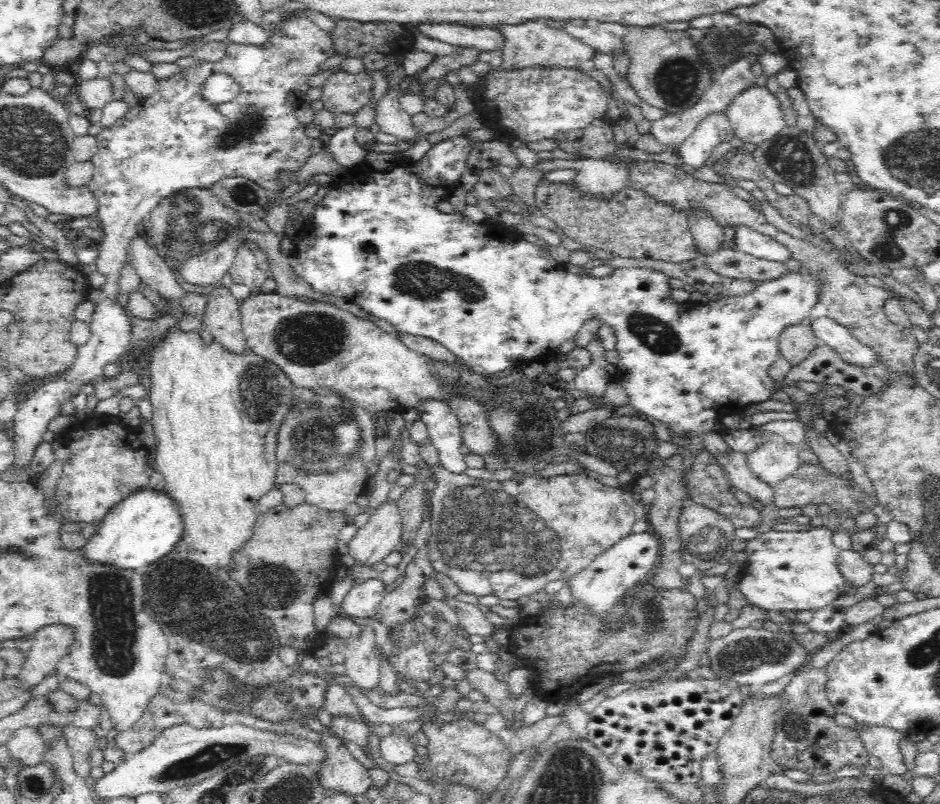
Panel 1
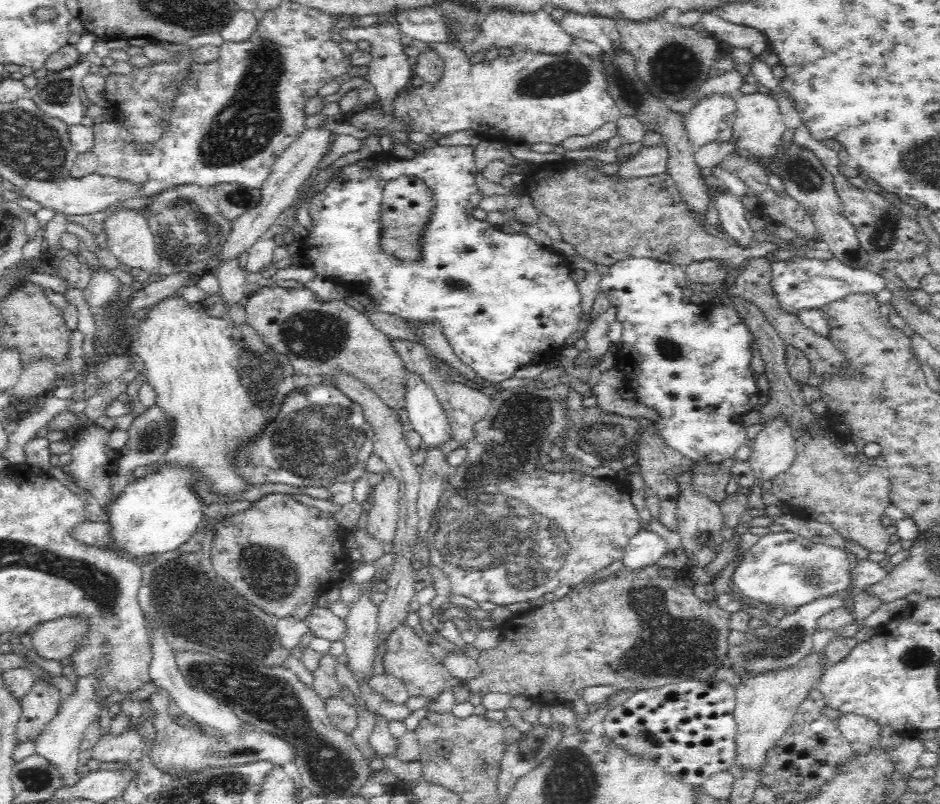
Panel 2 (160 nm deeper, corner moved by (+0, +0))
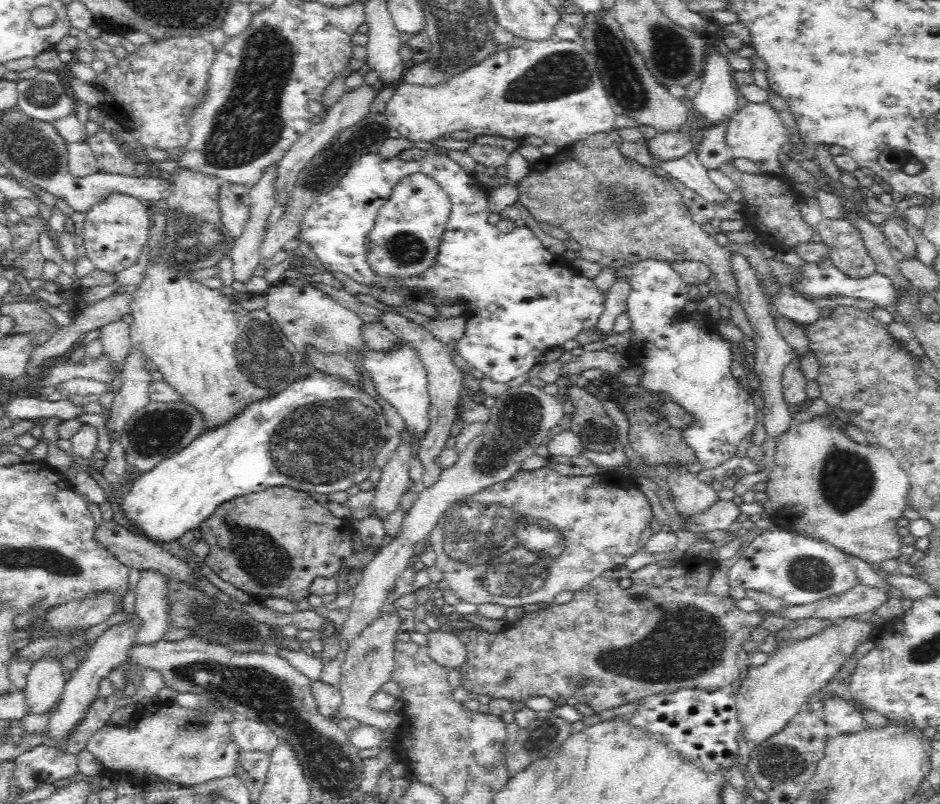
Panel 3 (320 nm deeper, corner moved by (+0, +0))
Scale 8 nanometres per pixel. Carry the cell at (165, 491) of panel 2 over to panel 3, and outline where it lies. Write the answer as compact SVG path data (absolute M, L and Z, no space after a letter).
M314 370L309 375L303 374L298 380L295 380L290 386L287 386L280 394L275 394L272 398L266 398L254 402L252 405L244 408L234 421L228 425L219 427L217 430L212 430L210 433L204 433L199 438L196 438L192 444L186 446L184 450L178 452L175 456L164 458L159 464L156 464L152 470L142 473L140 478L133 480L128 494L119 500L120 510L124 514L124 518L132 524L132 528L136 528L146 540L156 542L156 544L172 544L184 534L195 533L198 526L207 518L210 518L216 511L216 508L224 502L229 502L232 498L245 496L248 494L256 494L270 489L271 487L289 487L296 491L302 491L306 494L330 494L338 491L346 491L351 486L359 485L360 482L369 478L369 474L374 467L374 462L378 452L390 438L392 434L382 407L376 402L374 398L368 395L364 390L360 392L347 384L344 384L337 378L332 378L329 374Z

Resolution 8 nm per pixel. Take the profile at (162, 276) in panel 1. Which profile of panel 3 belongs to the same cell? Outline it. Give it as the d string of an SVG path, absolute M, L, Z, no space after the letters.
M114 194L106 202L92 206L88 214L85 214L85 222L80 229L85 256L91 260L95 268L112 275L136 264L150 236L151 215L150 204L124 194Z

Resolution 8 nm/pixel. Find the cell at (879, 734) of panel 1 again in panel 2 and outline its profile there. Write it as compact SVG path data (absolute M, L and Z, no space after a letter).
M842 714L837 726L844 738L858 745L863 752L872 754L872 747L877 745L881 727L874 721L856 714Z

